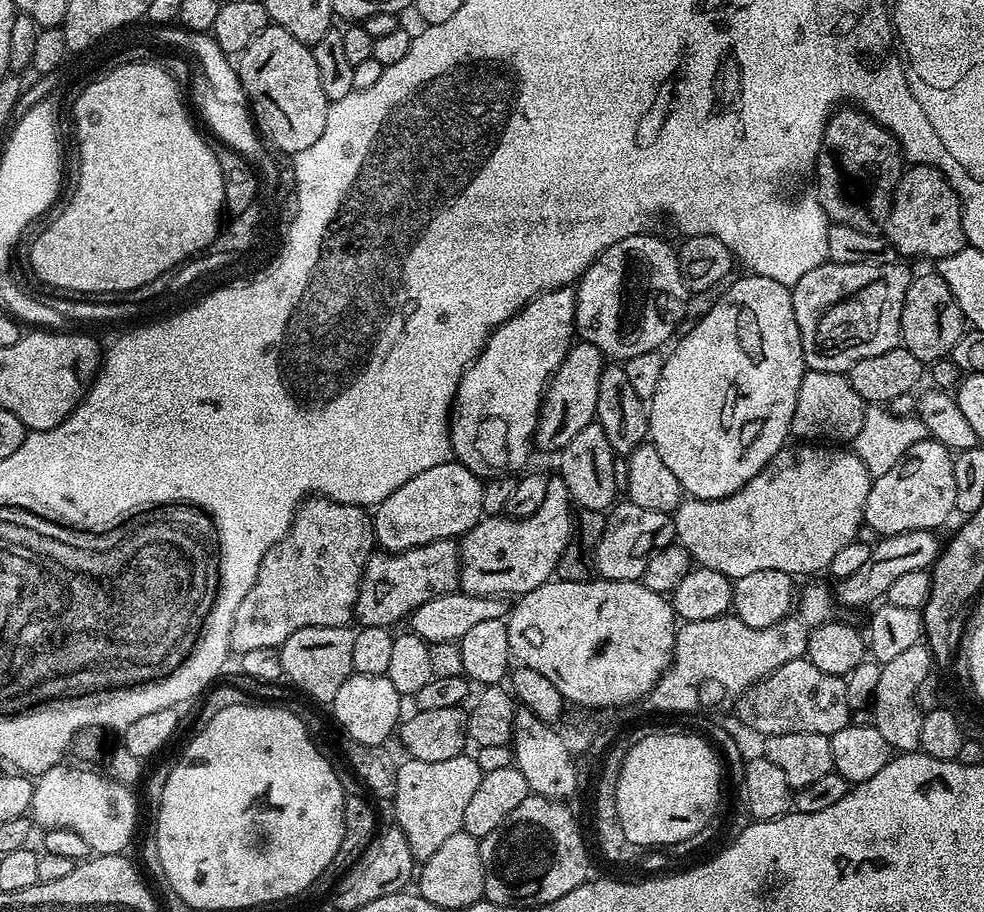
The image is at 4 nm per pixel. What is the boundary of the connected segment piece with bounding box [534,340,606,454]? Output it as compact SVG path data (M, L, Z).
M580 340L569 348L566 358L552 375L547 392L544 393L544 403L540 406L540 422L536 429L534 444L544 452L559 453L566 447L570 438L578 434L587 424L596 419L598 406L598 382L602 378L602 370L606 367L606 357L590 342Z

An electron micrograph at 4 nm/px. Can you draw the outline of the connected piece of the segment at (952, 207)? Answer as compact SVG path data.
M913 164L905 167L892 199L892 209L883 235L897 253L904 256L921 256L938 262L966 247L960 213L960 195L950 186L948 177L934 166Z

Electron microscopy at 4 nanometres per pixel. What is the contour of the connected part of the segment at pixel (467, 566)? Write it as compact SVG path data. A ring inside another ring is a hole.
M556 474L546 486L546 502L534 510L525 520L514 520L507 515L484 516L472 529L465 532L460 546L460 588L470 596L511 597L511 592L523 594L542 586L553 579L558 558L566 550L568 541L574 535L574 504L568 495L566 482Z

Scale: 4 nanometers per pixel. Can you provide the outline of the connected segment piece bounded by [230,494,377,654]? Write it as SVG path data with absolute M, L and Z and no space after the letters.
M315 494L297 508L287 536L283 536L273 548L266 550L266 558L262 558L258 578L254 578L250 594L242 598L242 606L238 606L234 614L234 626L230 630L233 653L241 654L262 647L279 649L286 642L286 638L294 634L294 630L310 626L339 628L353 619L360 579L368 557L377 547L376 525L373 517L364 512L367 511L361 505L343 504Z

